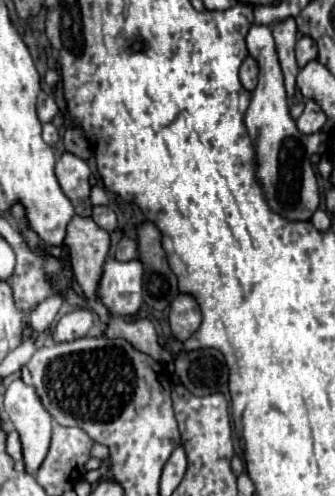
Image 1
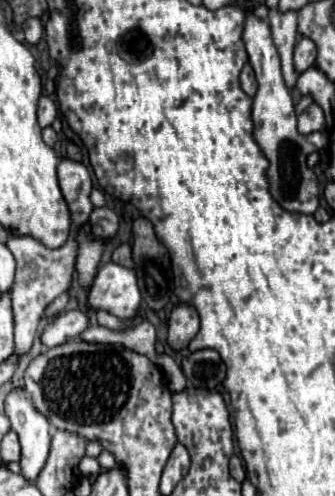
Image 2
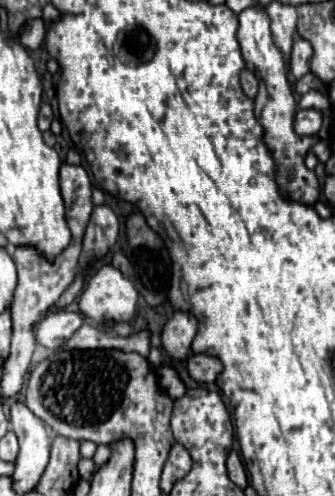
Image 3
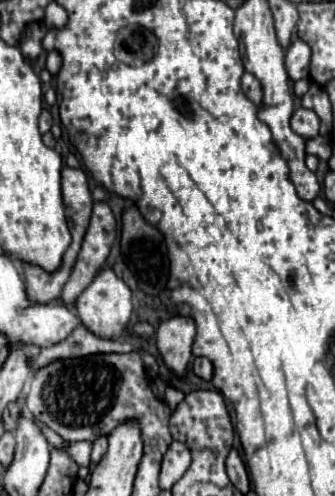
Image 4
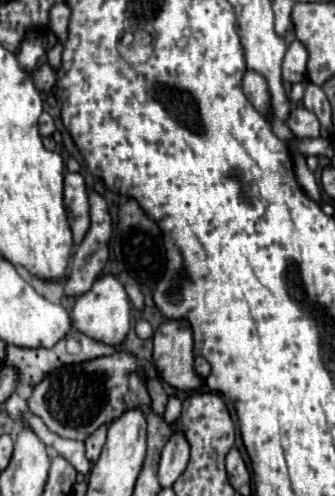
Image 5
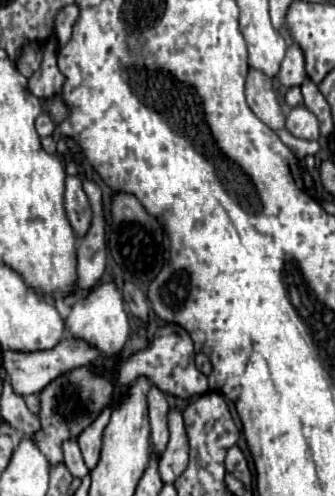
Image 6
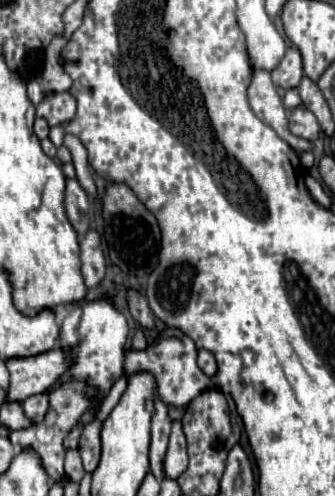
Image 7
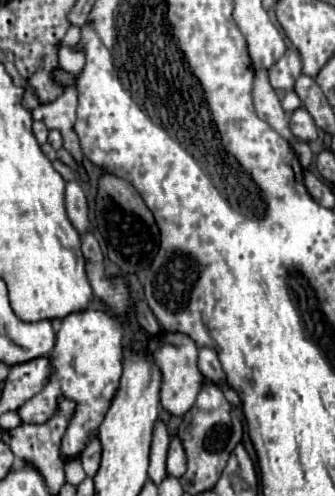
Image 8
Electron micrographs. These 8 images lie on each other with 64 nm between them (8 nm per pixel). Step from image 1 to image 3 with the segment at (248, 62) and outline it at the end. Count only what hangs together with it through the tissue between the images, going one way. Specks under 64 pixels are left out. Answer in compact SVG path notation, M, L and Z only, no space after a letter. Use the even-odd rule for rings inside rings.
M242 70L240 84L242 84L242 90L244 90L244 94L248 98L256 98L256 94L258 94L258 80L256 80L256 76L250 70Z

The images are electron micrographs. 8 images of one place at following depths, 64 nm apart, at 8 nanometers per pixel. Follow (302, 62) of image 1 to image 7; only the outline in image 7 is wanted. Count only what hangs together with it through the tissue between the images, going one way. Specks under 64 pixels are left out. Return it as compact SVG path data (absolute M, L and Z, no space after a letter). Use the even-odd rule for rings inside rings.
M292 46L286 50L280 64L272 70L272 82L278 88L290 90L290 88L298 86L300 78L302 78L302 58L300 58L298 48Z

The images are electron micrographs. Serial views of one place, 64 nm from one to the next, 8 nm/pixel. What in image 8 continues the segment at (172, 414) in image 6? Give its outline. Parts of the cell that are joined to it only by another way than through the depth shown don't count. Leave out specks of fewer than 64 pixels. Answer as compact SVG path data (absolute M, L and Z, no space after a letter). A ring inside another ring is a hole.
M172 438L172 442L170 442L166 470L168 470L170 476L176 478L186 472L186 454L184 454L184 448L182 448L182 444L180 444L178 438Z

